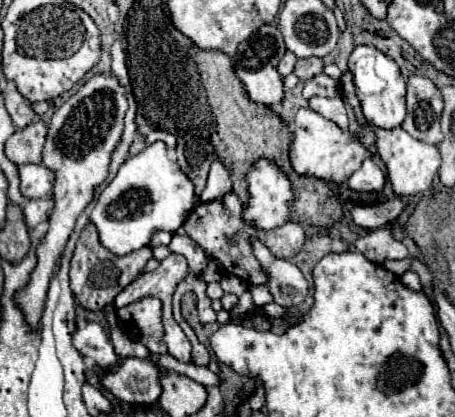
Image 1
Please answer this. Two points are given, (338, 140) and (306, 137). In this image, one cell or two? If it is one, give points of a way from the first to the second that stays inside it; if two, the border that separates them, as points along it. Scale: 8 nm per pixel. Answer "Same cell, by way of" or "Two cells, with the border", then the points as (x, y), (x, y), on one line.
Same cell, by way of (322, 137)

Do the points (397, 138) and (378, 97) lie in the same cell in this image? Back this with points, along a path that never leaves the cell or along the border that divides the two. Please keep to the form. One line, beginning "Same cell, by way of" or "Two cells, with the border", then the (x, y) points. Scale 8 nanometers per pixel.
Two cells, with the border (371, 126), (375, 125), (379, 128), (393, 129), (401, 125)

